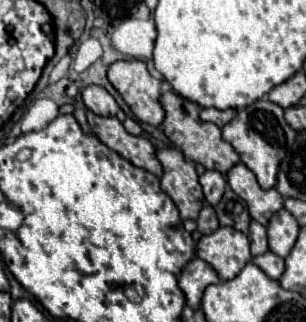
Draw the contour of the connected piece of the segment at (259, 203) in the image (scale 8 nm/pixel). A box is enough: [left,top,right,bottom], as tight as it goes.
[225,163,283,225]

